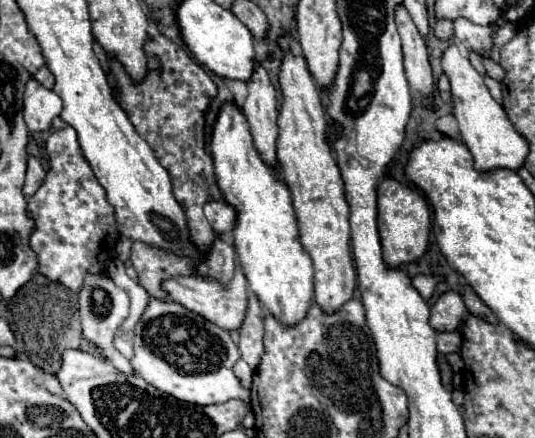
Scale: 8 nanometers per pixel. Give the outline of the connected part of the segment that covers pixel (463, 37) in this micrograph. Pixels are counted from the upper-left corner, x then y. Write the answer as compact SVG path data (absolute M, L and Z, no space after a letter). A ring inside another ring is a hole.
M455 19L455 39L459 39L469 51L477 51L483 57L491 55L493 33L497 25L473 25L467 19Z

